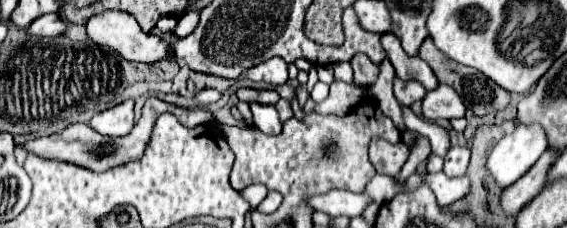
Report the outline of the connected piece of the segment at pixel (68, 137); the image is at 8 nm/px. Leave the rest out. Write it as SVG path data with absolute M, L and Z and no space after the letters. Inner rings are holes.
M84 123L68 125L66 129L50 135L50 137L40 137L40 139L28 141L24 147L26 147L26 151L30 151L38 157L74 163L78 167L86 167L86 169L92 169L92 171L106 171L110 167L134 161L134 159L126 157L126 147L130 149L130 133L128 133L128 137L126 135L124 137L106 137L106 135L96 133L92 127L88 127Z

